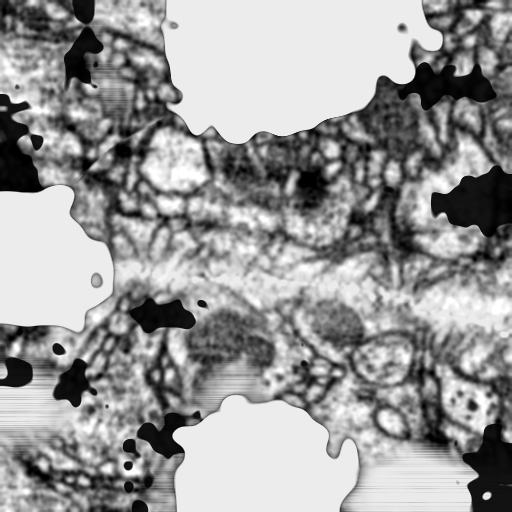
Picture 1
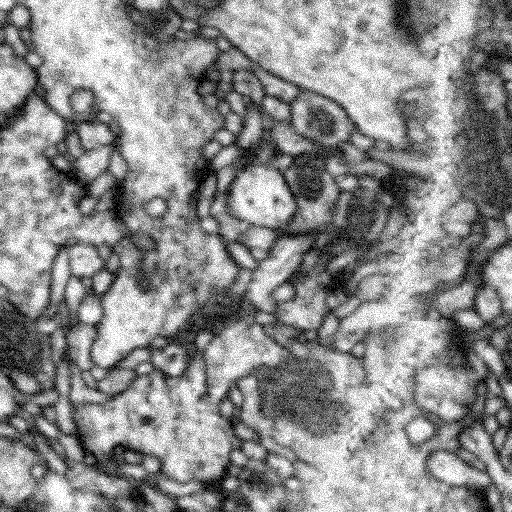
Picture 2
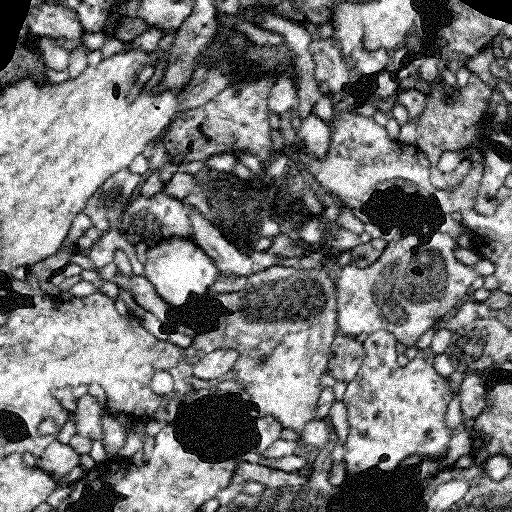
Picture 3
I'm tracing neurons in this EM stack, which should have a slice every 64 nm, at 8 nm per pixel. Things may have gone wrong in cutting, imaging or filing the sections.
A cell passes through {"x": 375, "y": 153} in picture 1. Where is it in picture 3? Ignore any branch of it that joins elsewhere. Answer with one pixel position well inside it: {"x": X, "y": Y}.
{"x": 285, "y": 96}

